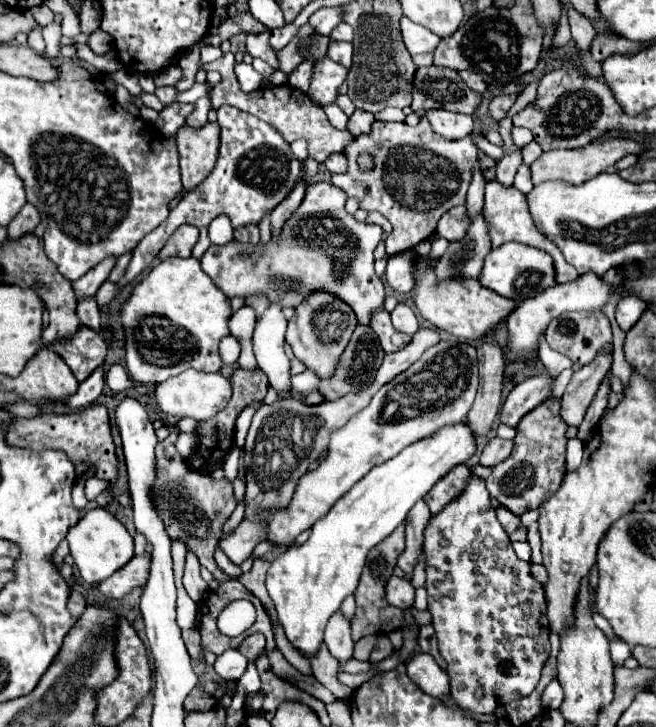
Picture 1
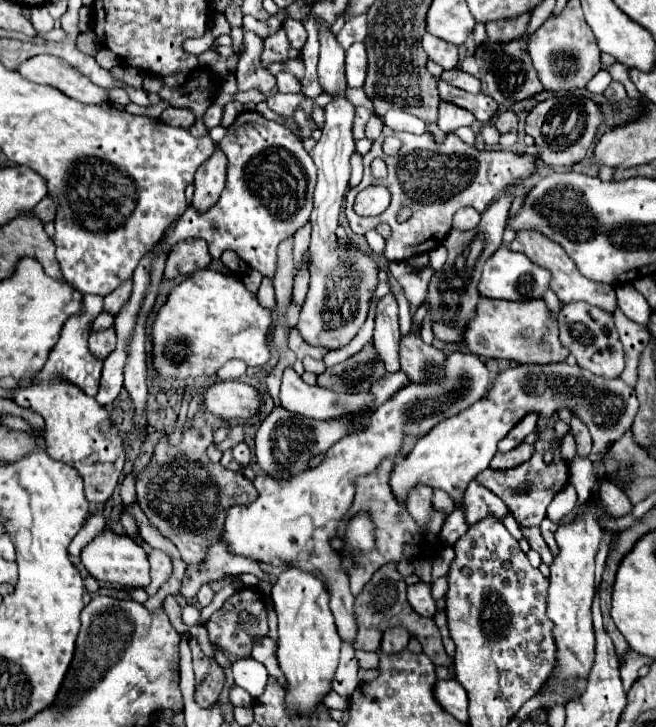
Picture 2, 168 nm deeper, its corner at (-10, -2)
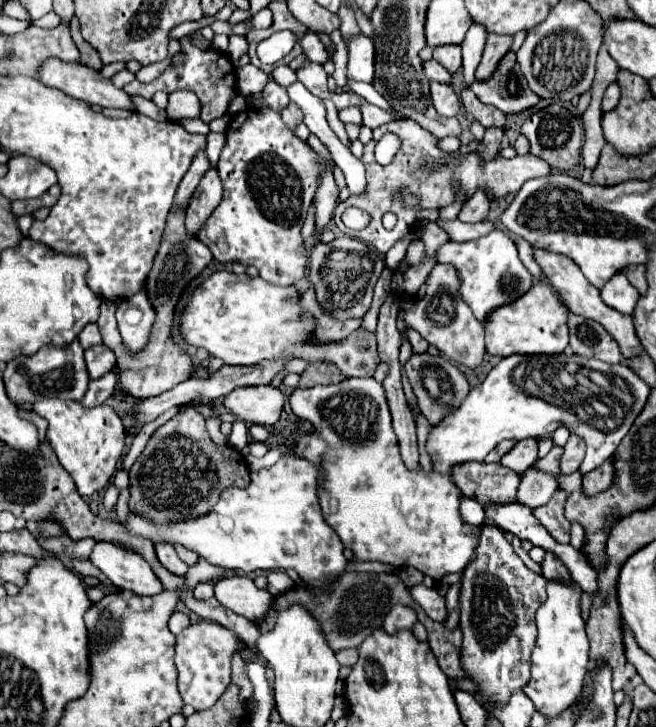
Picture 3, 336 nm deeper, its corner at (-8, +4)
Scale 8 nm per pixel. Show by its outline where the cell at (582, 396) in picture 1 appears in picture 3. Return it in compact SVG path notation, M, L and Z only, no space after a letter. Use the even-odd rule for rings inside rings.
M569 436L569 442L565 444L565 450L561 456L561 472L563 474L577 472L583 458L585 458L585 442L579 436Z

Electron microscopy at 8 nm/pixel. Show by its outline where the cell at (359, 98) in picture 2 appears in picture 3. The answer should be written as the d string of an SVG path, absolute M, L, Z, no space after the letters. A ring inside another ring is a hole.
M365 102L361 106L361 114L363 114L363 126L375 130L377 126L383 126L385 122L395 122L397 116L393 112L387 112L387 110L381 110L369 102Z

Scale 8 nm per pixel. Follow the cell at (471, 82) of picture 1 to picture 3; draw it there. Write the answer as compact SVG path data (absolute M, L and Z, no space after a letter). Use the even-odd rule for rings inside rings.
M427 60L423 62L423 72L429 80L437 80L437 82L447 82L451 84L453 82L453 76L449 76L449 72L445 72L445 68L437 62L437 60Z

